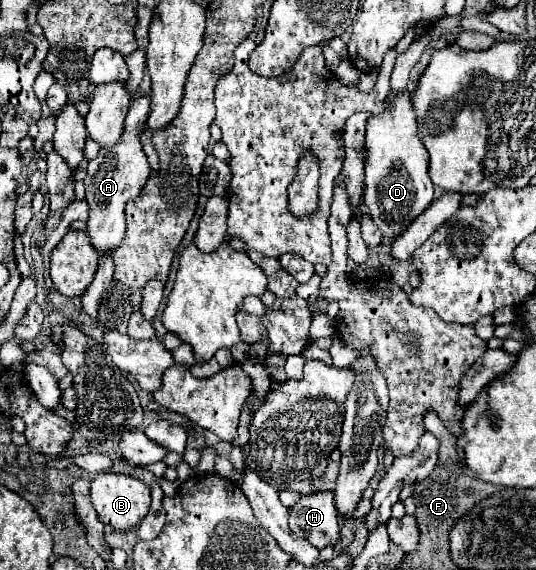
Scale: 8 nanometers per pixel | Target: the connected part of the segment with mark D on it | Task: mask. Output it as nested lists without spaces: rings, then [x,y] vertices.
[[[409,91],[399,93],[391,101],[391,111],[367,121],[365,145],[369,157],[365,163],[363,203],[383,233],[383,239],[397,239],[433,201],[433,183],[427,175],[429,153],[417,139],[417,119],[411,109]]]

